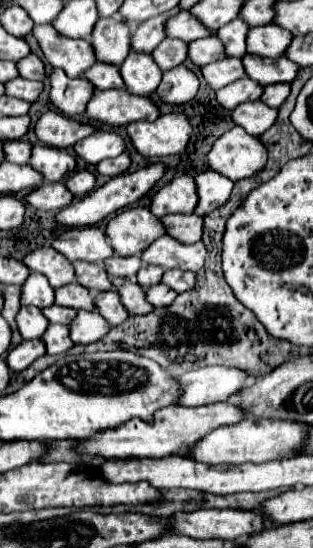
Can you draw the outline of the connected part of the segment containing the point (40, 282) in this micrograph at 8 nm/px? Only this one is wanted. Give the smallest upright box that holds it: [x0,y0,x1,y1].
[21,273,55,309]

